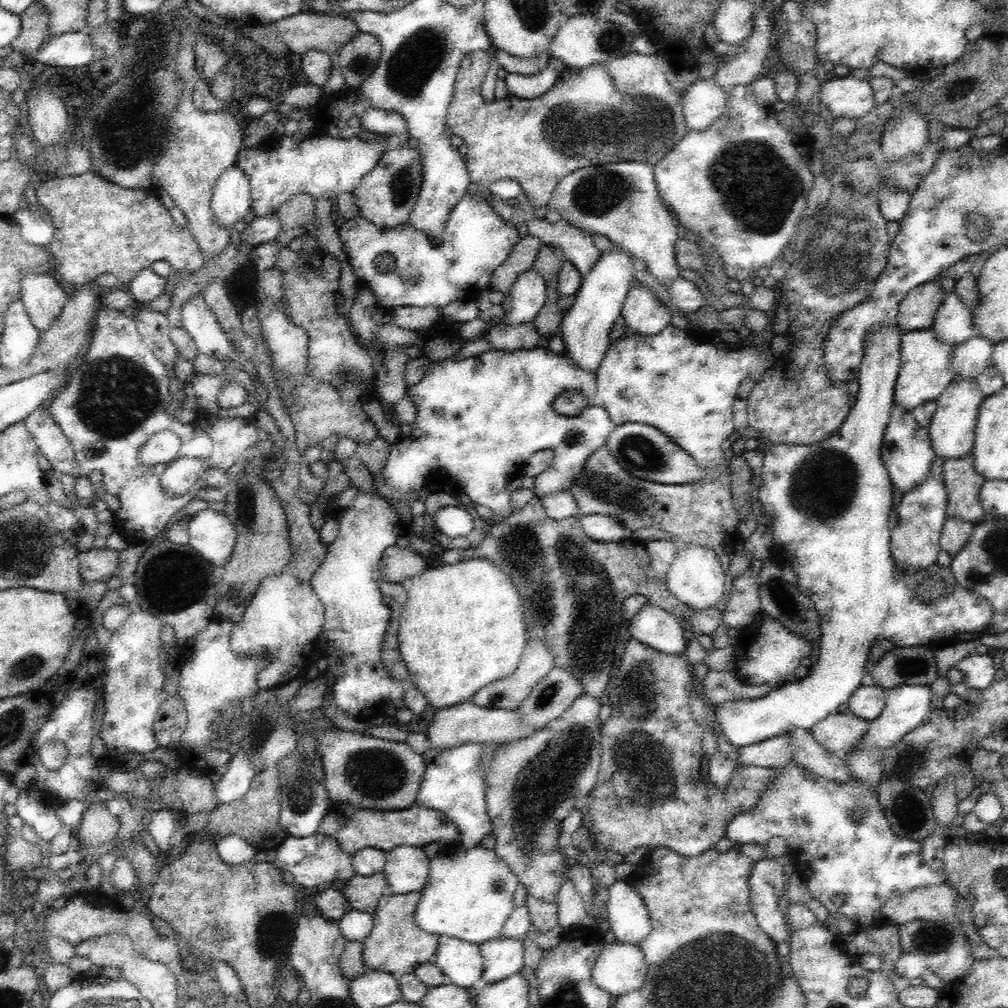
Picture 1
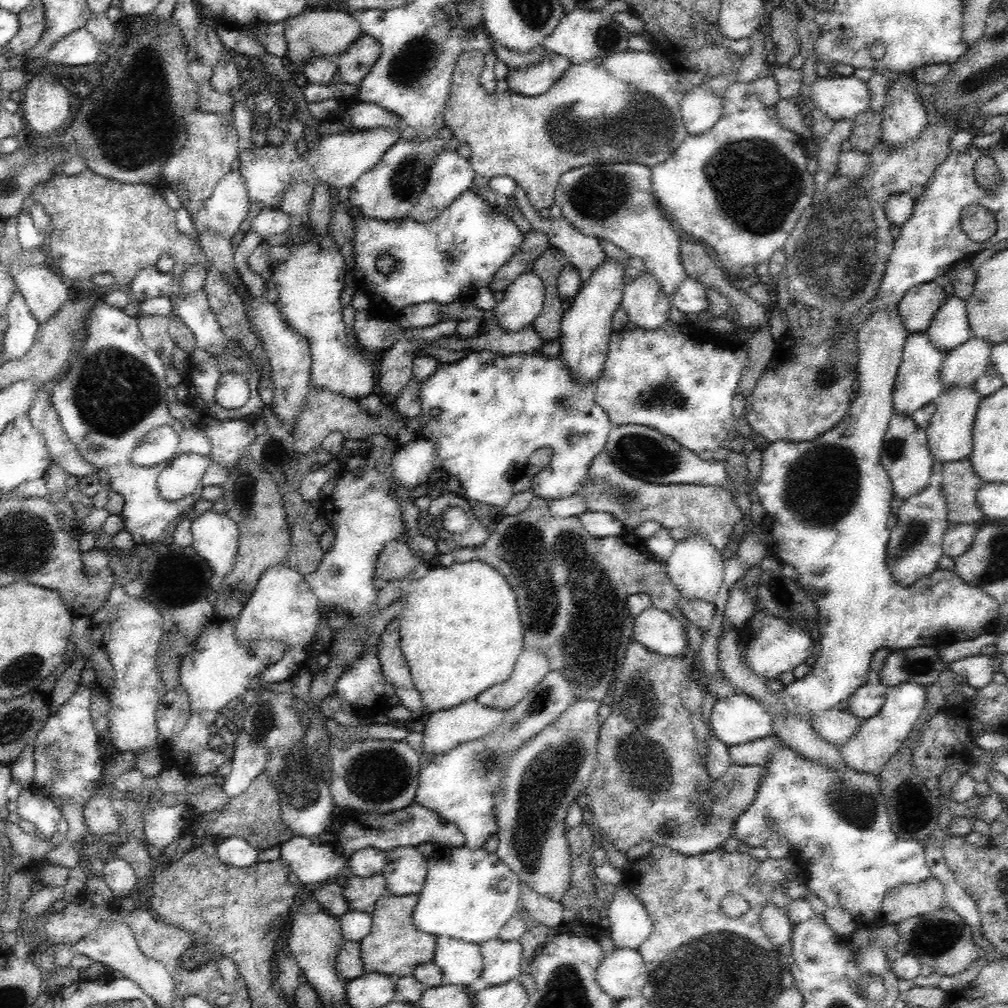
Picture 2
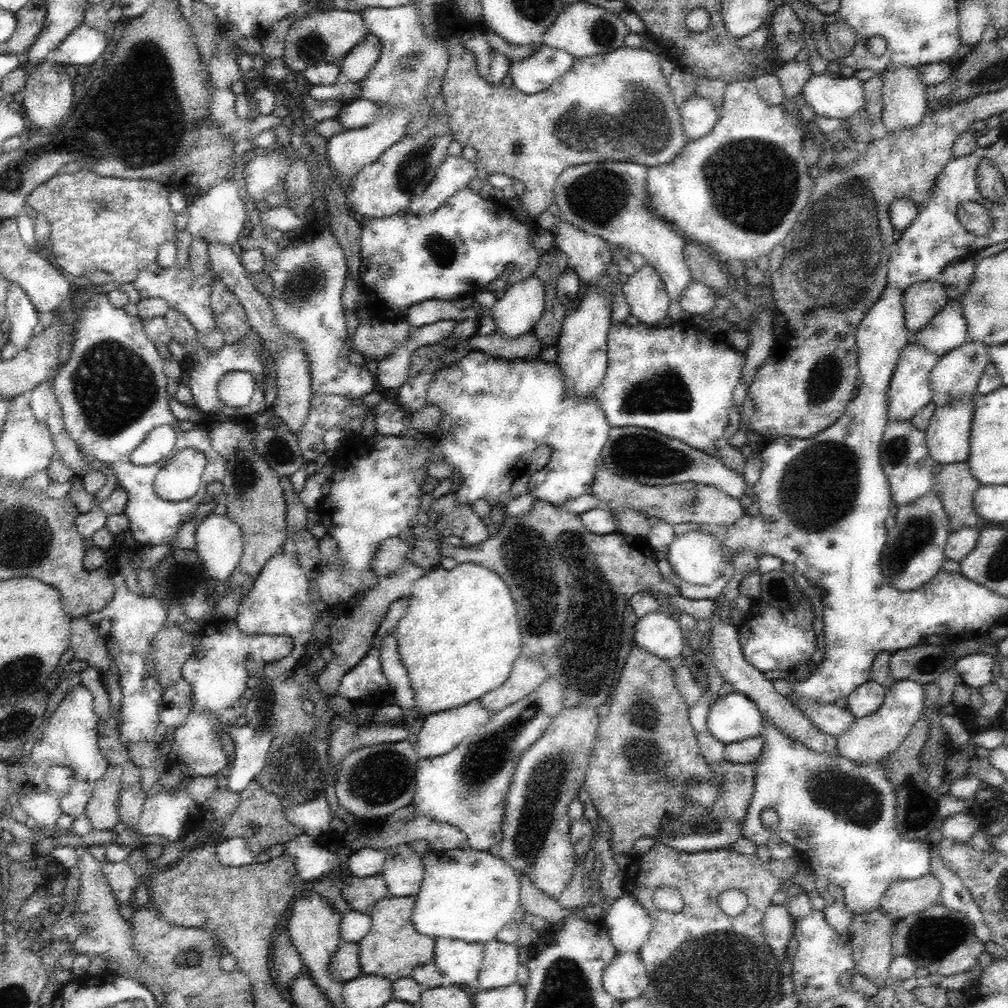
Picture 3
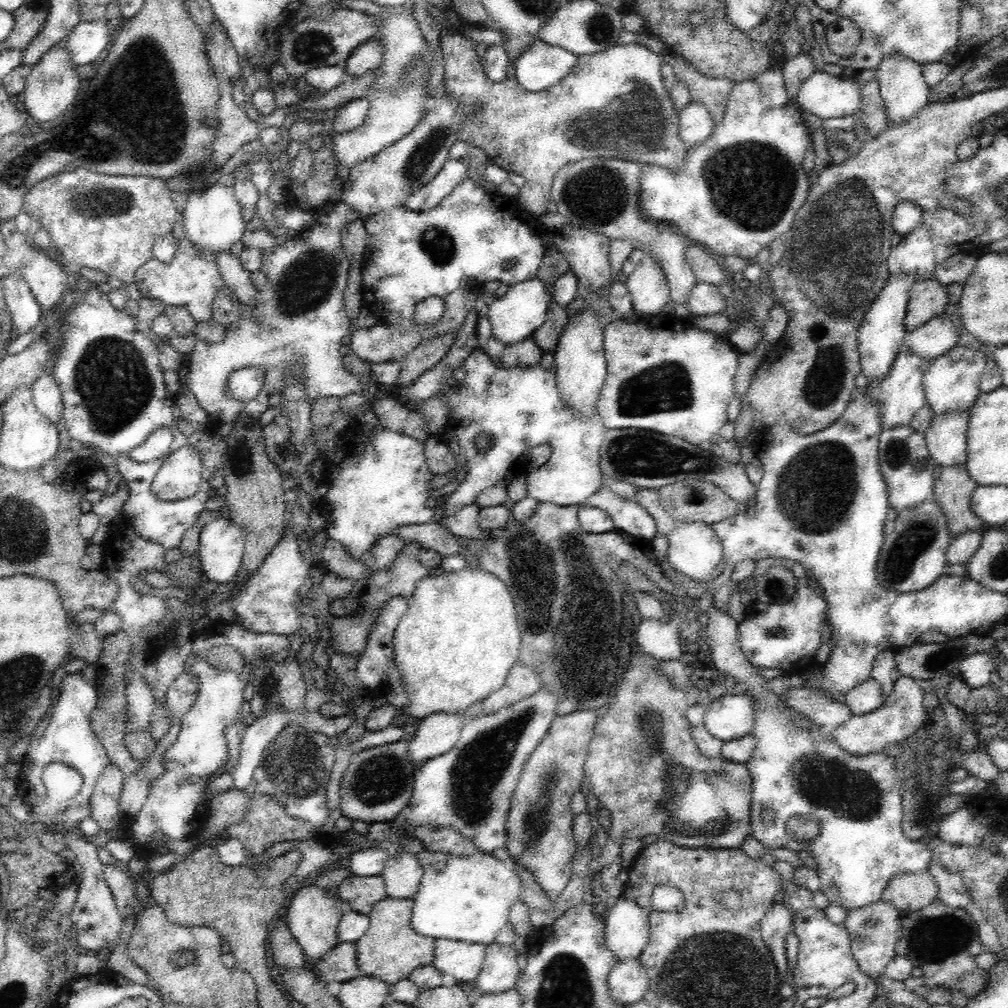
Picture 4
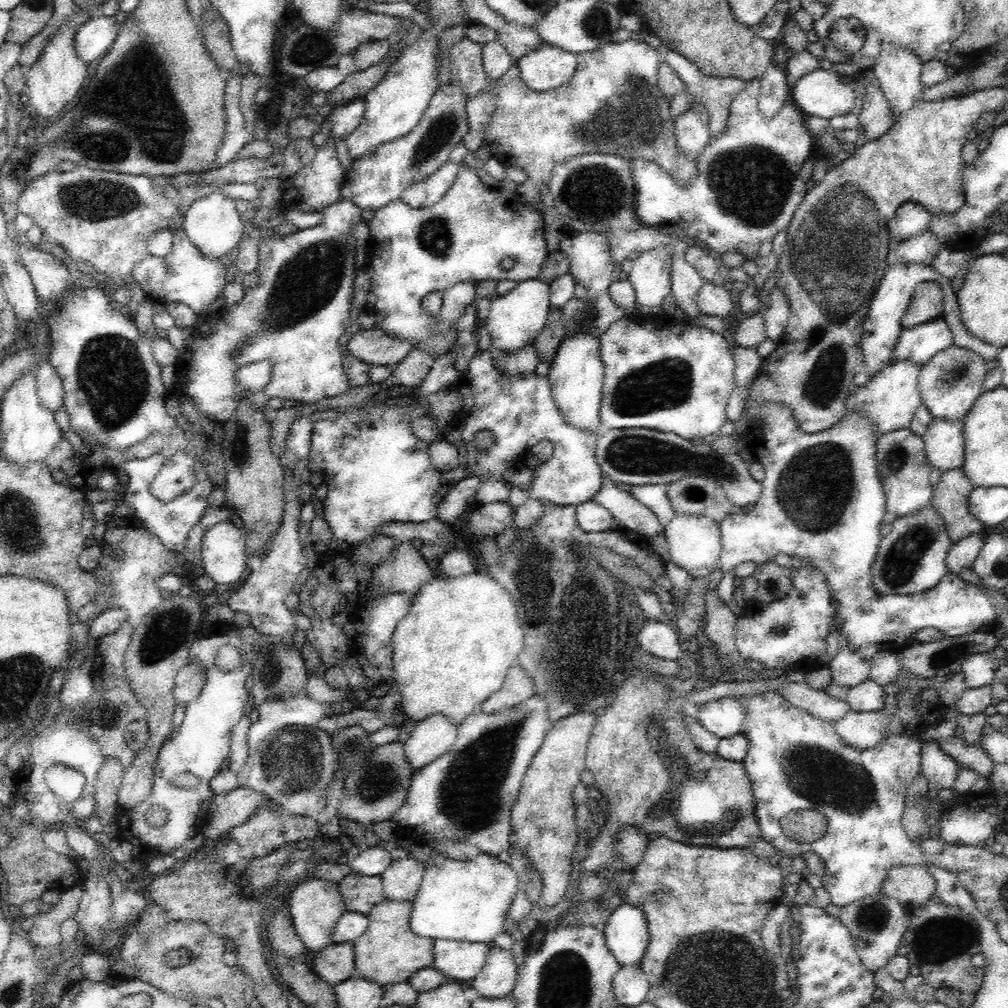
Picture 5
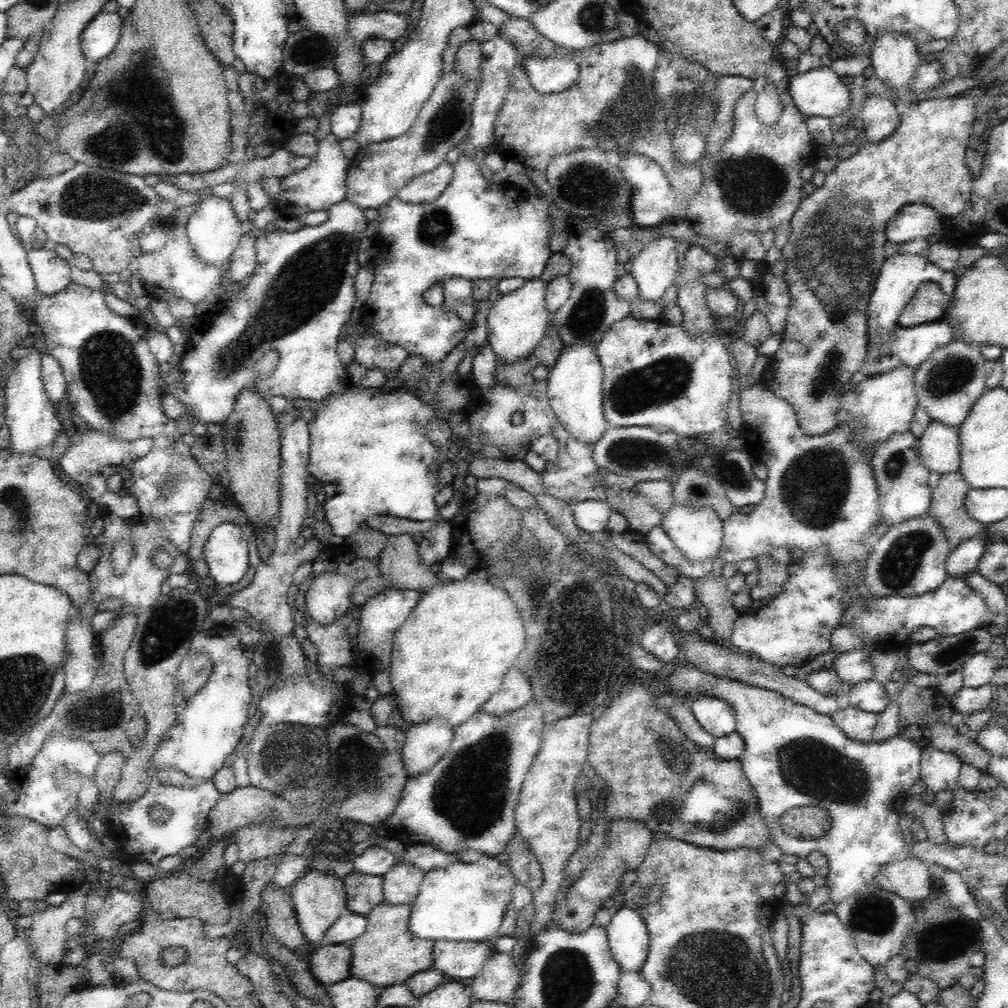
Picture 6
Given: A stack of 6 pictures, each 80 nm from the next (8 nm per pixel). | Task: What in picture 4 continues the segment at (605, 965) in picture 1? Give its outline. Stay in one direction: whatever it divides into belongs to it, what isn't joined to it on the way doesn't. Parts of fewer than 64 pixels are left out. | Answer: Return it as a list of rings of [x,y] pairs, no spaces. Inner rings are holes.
[[[639,958],[618,961],[608,975],[611,997],[617,1004],[632,1004],[646,994],[648,980]]]

